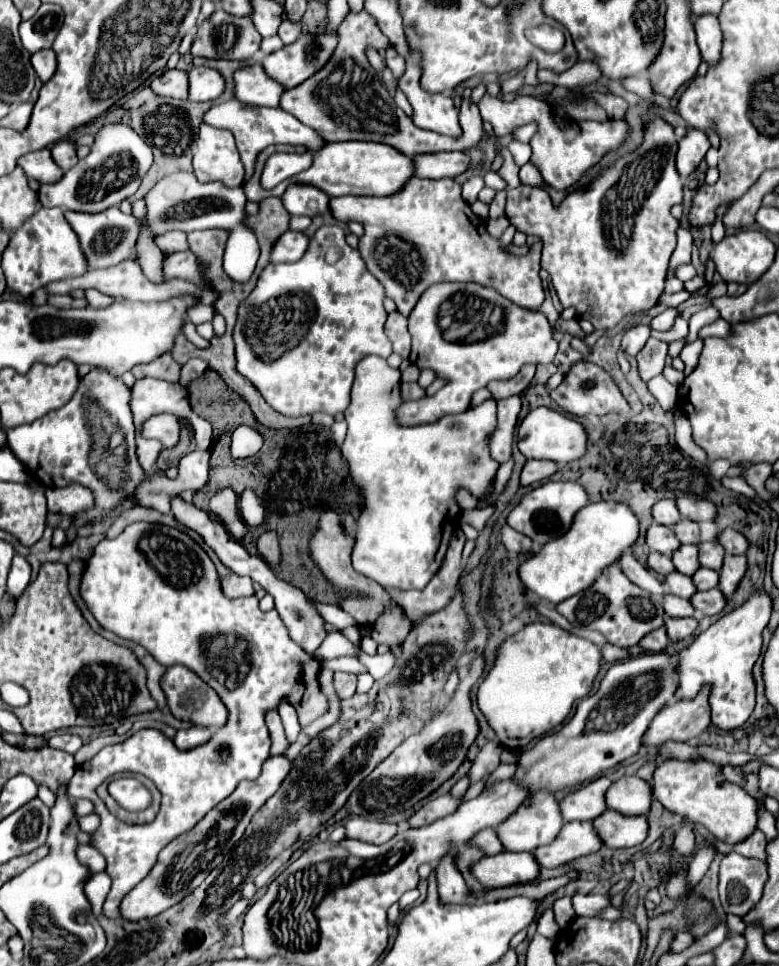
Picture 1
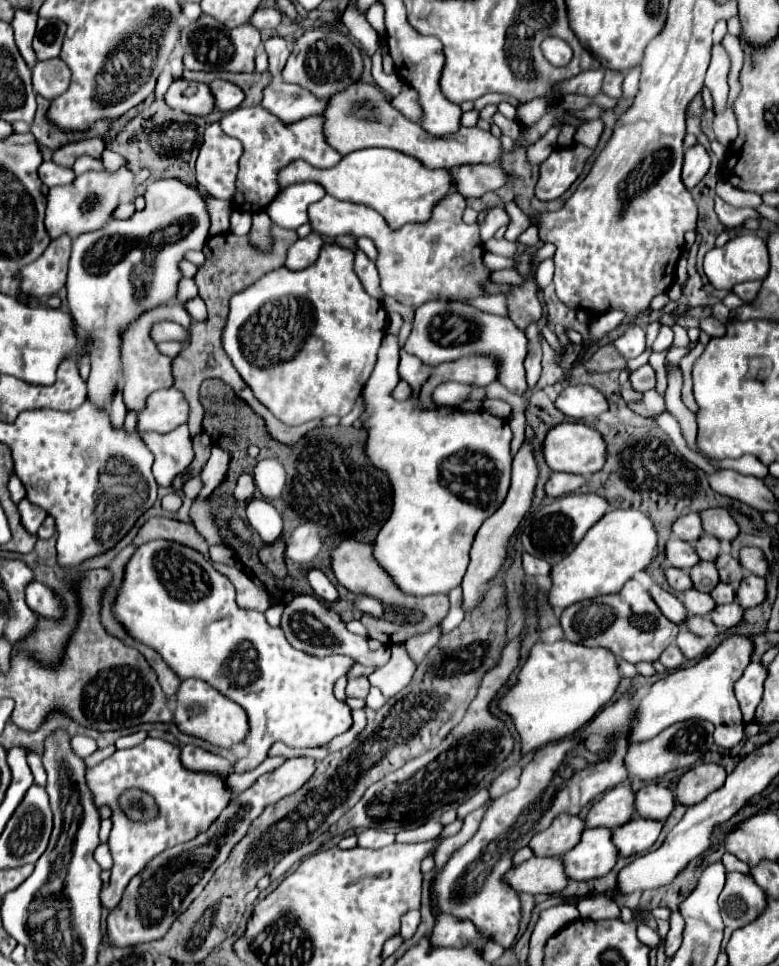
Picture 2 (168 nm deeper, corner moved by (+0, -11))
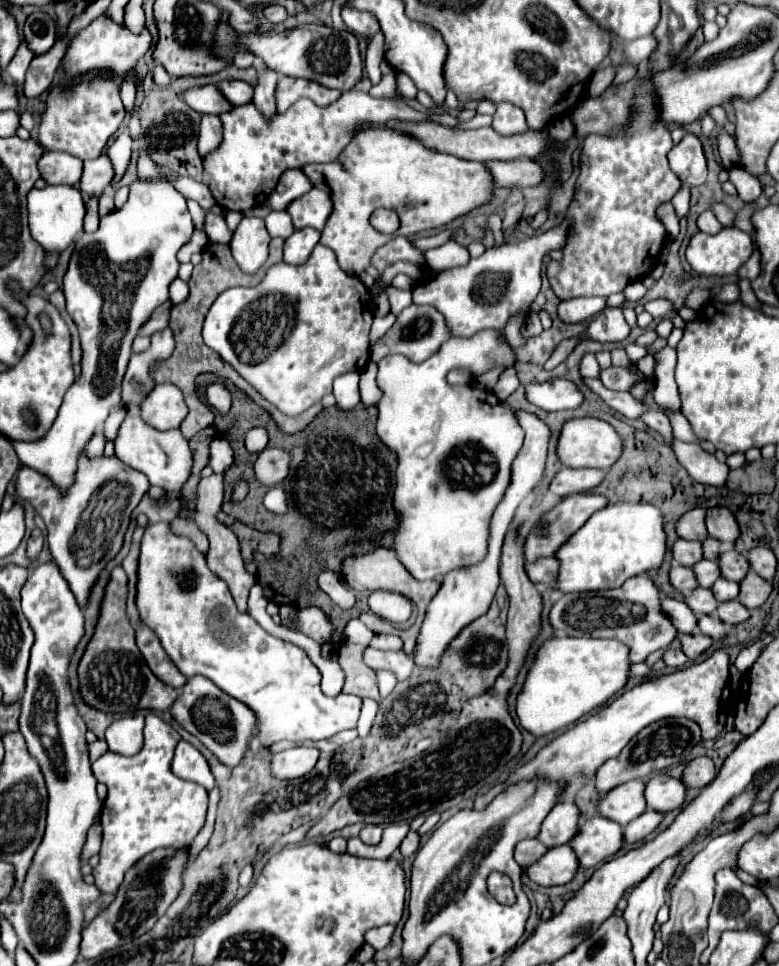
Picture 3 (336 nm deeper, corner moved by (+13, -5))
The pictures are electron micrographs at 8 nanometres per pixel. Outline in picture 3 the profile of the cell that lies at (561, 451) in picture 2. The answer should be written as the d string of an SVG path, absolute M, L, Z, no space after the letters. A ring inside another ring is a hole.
M584 417L572 419L562 427L558 455L560 461L570 459L570 463L564 463L566 467L612 469L612 465L604 467L604 461L606 459L618 461L622 447L624 447L622 437L610 423L594 417Z

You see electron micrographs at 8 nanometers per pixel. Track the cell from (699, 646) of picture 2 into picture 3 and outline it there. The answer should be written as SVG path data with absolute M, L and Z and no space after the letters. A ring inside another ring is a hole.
M700 631L690 633L690 635L680 633L678 639L682 641L682 651L686 653L686 657L688 657L690 661L694 661L696 657L700 657L700 655L712 645L712 639L710 639L708 635L702 635Z

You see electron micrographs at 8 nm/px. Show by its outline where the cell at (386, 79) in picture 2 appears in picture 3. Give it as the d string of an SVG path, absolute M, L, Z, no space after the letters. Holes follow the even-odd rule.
M342 9L342 19L348 25L348 29L352 33L356 33L358 37L366 37L366 35L376 35L380 31L378 19L372 13L366 11L356 11L356 9Z

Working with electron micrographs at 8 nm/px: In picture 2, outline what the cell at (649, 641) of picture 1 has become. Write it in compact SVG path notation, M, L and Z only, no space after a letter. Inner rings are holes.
M671 645L663 651L663 655L659 657L659 661L665 665L665 669L673 671L673 669L679 669L683 665L683 653L679 651L677 645Z

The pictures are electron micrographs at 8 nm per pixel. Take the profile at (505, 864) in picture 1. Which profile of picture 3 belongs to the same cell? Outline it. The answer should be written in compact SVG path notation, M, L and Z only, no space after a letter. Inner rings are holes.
M570 845L552 847L538 863L526 869L532 881L538 885L566 885L580 869L576 853Z

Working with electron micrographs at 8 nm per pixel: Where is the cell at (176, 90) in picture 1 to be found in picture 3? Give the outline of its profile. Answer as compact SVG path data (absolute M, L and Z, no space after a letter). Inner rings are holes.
M206 85L206 87L198 87L198 89L190 89L184 93L184 101L196 109L198 113L212 113L212 115L220 115L230 111L234 105L230 101L226 101L226 97L222 97L220 89L216 85Z

